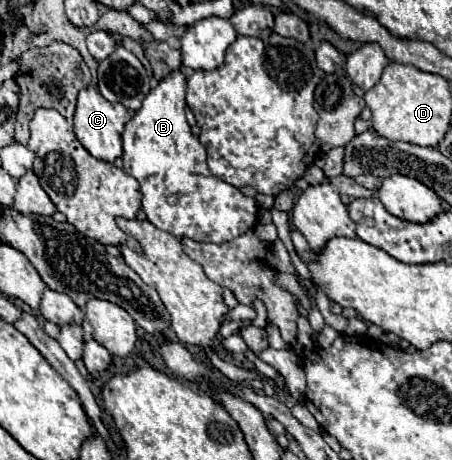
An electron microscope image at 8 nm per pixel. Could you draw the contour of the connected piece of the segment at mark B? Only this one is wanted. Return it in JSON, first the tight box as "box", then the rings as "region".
{"box":[123,70,257,242],"region":[[[173,70],[165,76],[143,100],[143,106],[135,112],[135,116],[127,122],[123,130],[123,170],[131,174],[139,182],[141,190],[141,206],[147,214],[147,220],[181,238],[193,238],[197,242],[229,242],[239,234],[245,234],[257,222],[257,202],[251,196],[241,194],[239,188],[215,178],[207,168],[207,156],[201,142],[191,134],[189,122],[185,118],[185,90],[187,80],[181,70]]]}

